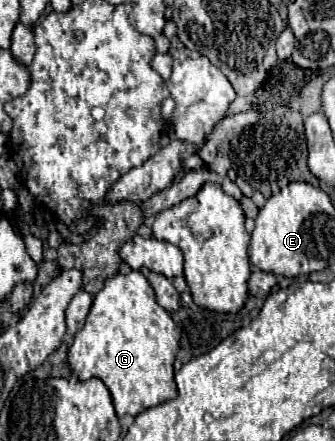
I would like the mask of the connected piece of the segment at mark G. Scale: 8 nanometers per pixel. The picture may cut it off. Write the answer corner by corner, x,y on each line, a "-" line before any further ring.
132,271
128,275
118,273
106,281
100,293
94,295
94,303
86,317
86,323
74,335
74,353
72,347
68,349
68,365
80,381
88,381
92,377
104,381
104,385
112,393
118,417
122,415
136,417
138,413
176,397
174,357
180,349
179,341
180,329
172,321
170,313
158,305
154,289
150,287
148,279
140,271

